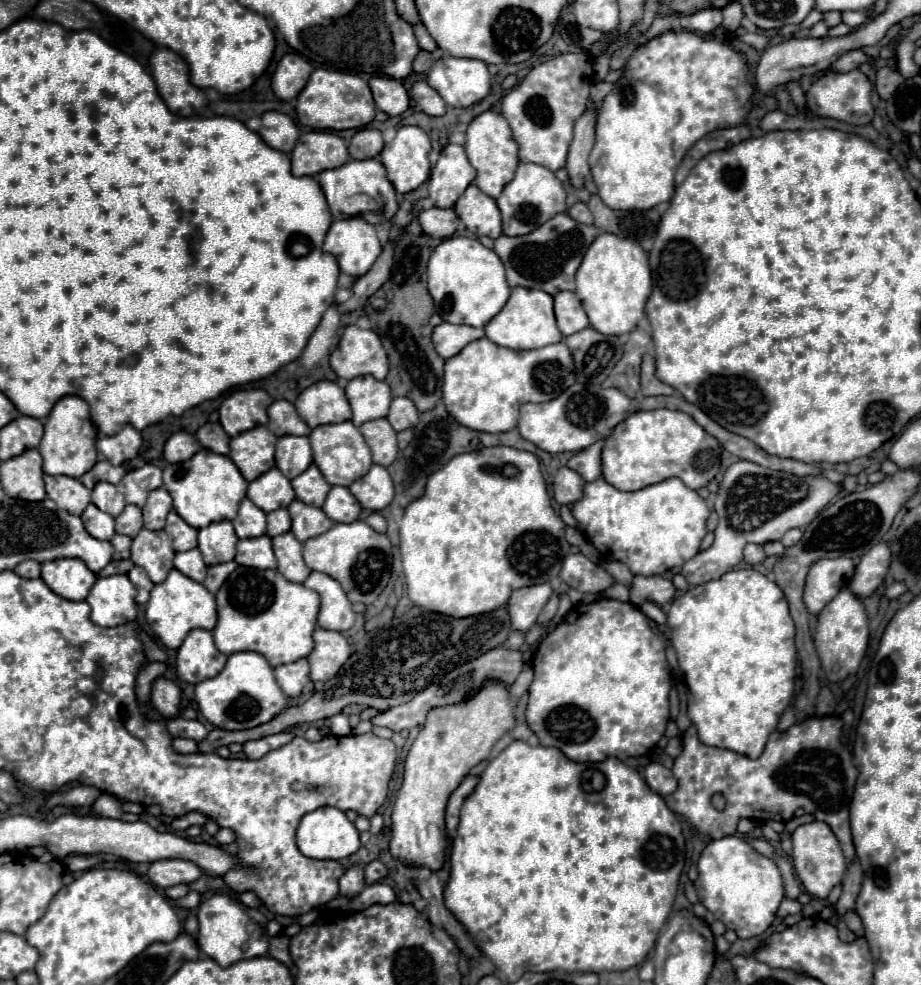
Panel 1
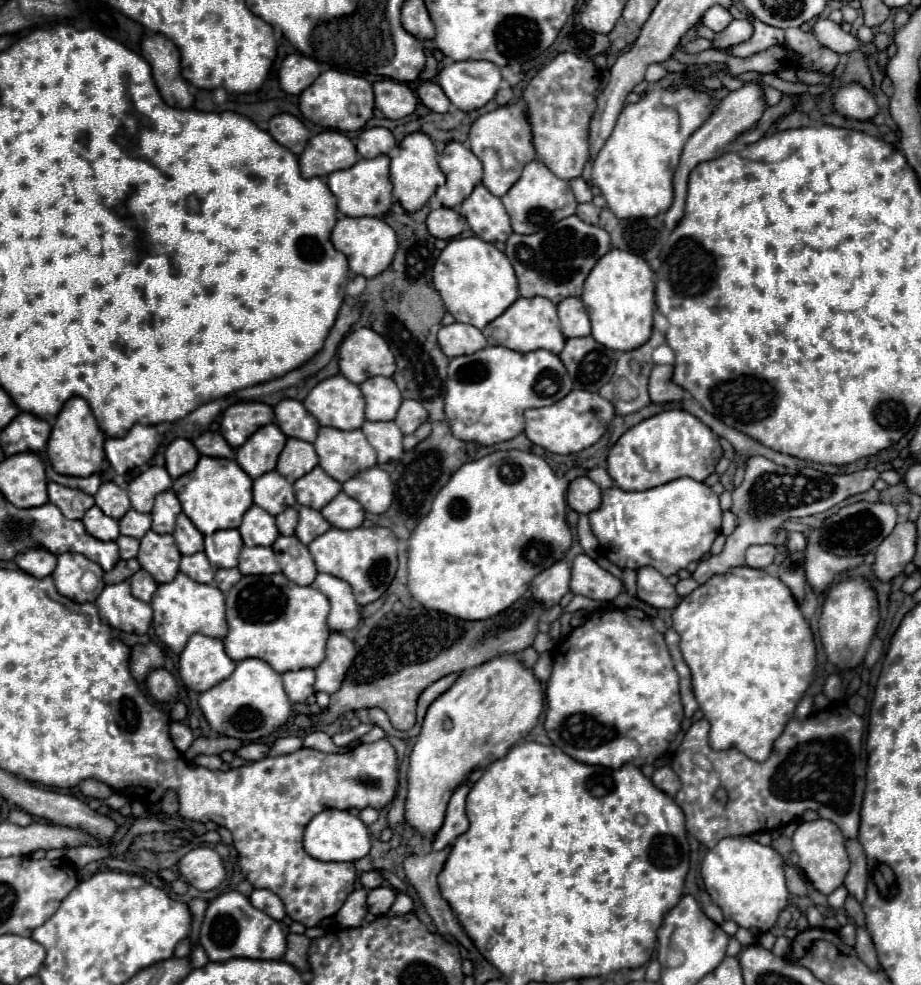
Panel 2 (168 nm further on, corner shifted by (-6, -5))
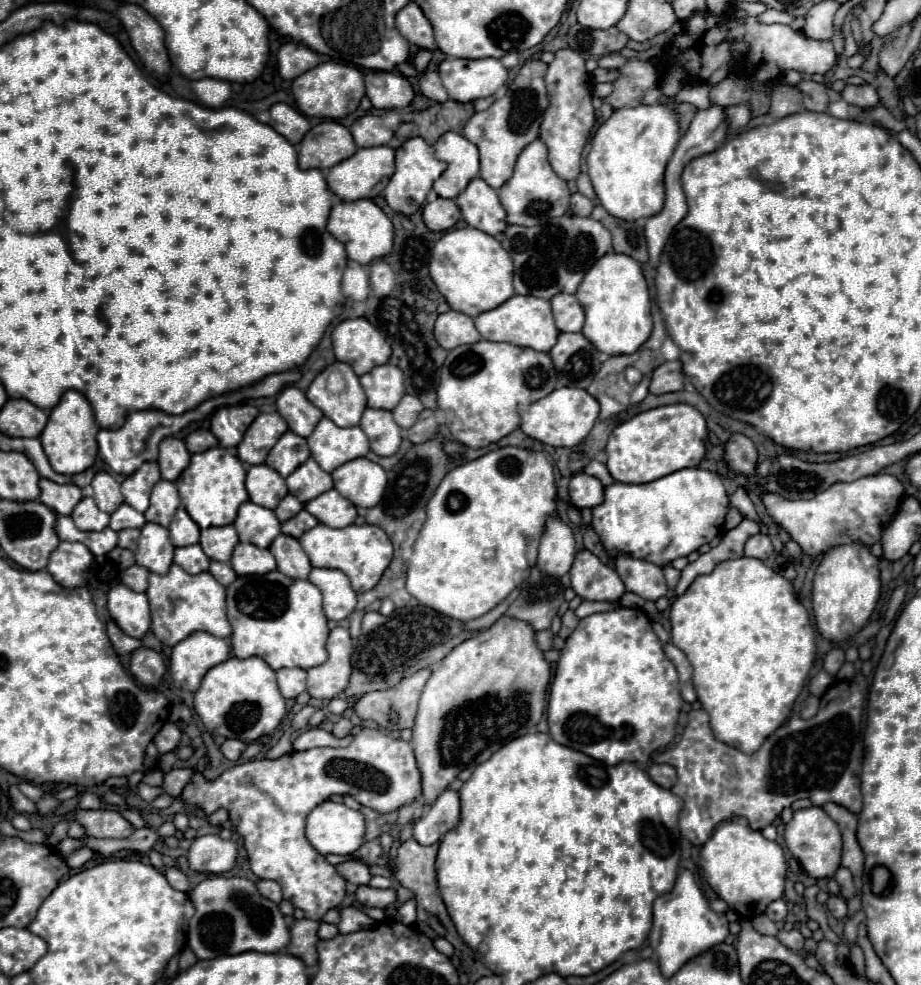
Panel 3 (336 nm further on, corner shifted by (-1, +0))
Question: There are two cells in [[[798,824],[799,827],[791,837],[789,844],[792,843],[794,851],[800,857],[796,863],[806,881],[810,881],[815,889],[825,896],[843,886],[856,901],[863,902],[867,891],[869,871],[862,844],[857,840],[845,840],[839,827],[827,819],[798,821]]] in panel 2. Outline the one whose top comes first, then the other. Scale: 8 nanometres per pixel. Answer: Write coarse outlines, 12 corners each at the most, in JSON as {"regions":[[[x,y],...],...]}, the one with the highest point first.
{"regions":[[[798,821],[797,867],[825,896],[843,886],[850,860],[839,827]],[[847,839],[851,865],[843,887],[863,902],[869,880],[867,857],[859,841]]]}

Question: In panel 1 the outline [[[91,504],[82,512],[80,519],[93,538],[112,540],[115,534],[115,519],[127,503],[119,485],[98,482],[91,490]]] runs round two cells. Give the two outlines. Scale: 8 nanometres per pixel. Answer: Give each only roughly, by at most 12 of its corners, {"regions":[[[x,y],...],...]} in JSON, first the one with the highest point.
{"regions":[[[102,481],[91,503],[114,519],[127,505],[119,485]],[[94,503],[80,519],[93,538],[112,540],[115,519]]]}

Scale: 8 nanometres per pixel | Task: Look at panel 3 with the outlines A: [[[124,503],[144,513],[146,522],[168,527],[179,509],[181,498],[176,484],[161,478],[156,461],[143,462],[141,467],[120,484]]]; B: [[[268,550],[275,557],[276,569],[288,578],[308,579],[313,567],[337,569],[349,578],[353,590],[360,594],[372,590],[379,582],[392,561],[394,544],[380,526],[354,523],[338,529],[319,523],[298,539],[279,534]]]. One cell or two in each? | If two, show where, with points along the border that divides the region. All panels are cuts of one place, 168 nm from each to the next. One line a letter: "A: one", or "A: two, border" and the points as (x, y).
A: two, border (162, 479), (151, 489), (149, 505), (143, 512)
B: two, border (298, 538), (300, 546), (314, 566)

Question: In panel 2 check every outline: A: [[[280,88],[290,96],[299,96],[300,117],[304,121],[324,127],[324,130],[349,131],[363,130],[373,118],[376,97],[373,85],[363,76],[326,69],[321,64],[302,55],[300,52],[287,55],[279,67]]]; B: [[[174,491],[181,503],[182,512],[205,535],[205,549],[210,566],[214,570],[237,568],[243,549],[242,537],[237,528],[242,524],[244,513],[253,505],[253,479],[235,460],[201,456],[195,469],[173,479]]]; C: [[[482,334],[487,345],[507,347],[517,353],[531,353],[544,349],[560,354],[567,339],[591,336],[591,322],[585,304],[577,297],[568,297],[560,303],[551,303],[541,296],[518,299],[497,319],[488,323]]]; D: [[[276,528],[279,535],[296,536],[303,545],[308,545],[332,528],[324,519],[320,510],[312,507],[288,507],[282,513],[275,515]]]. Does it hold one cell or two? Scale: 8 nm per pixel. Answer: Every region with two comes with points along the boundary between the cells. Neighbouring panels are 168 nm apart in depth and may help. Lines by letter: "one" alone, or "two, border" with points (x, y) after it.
A: two, border (322, 68), (318, 76), (299, 96)
B: two, border (236, 529), (218, 529), (205, 536)
C: two, border (557, 304), (558, 326), (567, 338)
D: two, border (297, 506), (297, 521), (295, 535)

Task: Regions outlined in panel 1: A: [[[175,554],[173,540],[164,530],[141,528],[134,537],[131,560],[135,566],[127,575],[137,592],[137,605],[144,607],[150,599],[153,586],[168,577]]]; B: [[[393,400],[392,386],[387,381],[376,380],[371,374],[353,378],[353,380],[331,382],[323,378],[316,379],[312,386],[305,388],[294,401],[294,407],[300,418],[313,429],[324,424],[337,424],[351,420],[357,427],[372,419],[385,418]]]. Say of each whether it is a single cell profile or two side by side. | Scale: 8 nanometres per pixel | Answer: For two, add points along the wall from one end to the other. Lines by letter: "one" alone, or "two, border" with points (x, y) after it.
A: two, border (135, 566), (138, 565), (155, 584)
B: two, border (344, 384), (347, 401), (351, 409), (351, 419)

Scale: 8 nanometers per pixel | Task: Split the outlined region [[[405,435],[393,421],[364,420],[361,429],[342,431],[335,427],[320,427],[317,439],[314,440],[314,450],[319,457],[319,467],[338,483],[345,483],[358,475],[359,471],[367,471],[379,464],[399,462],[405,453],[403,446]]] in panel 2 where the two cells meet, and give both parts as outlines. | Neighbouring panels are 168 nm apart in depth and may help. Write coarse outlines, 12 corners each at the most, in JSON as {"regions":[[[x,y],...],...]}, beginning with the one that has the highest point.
{"regions":[[[364,420],[377,464],[399,462],[405,435],[393,421]],[[320,427],[319,467],[341,484],[378,465],[361,429]]]}

